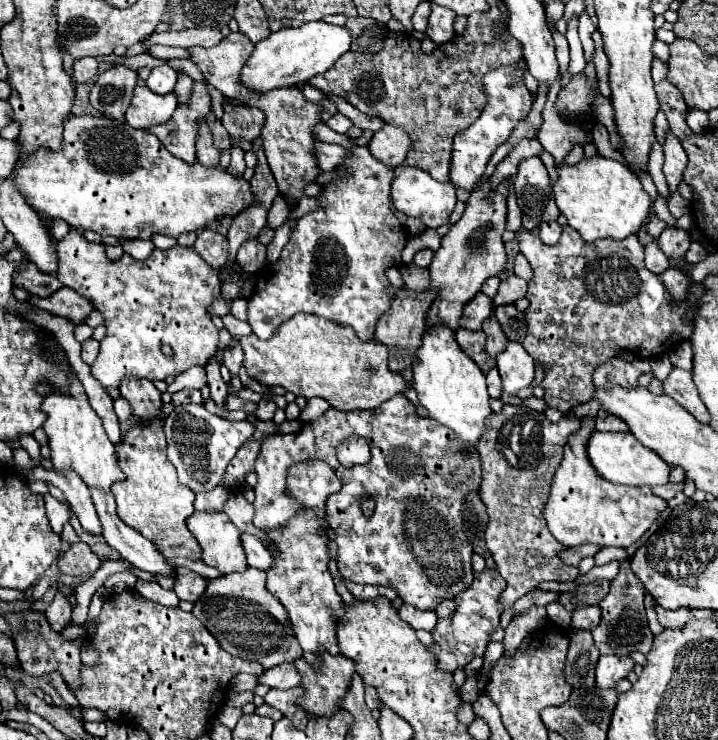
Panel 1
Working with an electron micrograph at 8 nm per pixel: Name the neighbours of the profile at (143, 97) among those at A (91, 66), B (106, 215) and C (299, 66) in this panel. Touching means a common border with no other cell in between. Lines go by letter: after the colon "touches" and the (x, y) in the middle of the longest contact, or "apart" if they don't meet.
A: apart
B: touches (134, 127)
C: apart

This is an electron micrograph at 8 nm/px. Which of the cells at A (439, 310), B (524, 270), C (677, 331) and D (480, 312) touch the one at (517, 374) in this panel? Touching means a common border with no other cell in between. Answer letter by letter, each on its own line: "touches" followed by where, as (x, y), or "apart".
A: apart
B: apart
C: touches (528, 352)
D: apart

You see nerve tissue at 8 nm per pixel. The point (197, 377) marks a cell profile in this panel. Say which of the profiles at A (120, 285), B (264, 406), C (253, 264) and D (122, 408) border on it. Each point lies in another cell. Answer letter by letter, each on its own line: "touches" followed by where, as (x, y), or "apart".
A: touches (189, 368)
B: apart
C: apart
D: apart

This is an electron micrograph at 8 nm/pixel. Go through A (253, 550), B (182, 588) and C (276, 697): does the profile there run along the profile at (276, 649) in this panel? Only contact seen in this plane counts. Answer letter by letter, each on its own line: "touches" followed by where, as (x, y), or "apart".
A: touches (257, 568)
B: touches (202, 593)
C: apart

